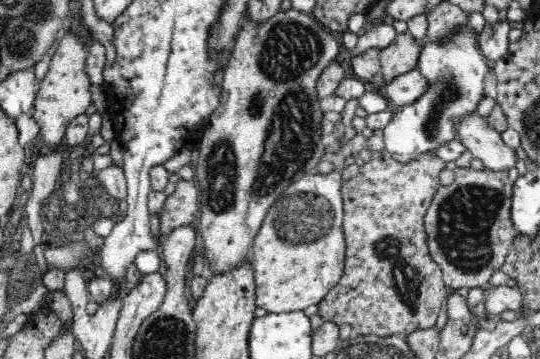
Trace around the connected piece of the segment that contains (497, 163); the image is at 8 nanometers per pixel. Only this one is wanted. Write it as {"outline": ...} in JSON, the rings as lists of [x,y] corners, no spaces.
{"outline":[[[471,112],[469,116],[463,116],[457,122],[456,128],[458,140],[468,149],[474,158],[483,162],[486,169],[489,170],[511,170],[517,164],[516,150],[511,149],[501,137],[501,134],[489,126],[488,120],[483,118],[477,112]]]}

